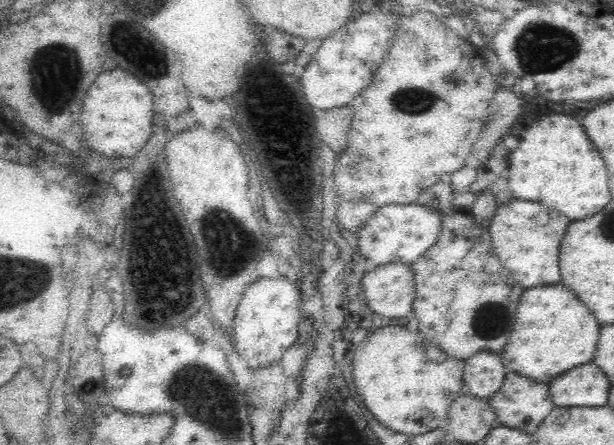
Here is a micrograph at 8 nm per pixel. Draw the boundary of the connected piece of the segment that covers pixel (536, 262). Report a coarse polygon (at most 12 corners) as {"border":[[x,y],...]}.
{"border":[[512,200],[490,226],[524,288],[560,282],[566,216]]}

